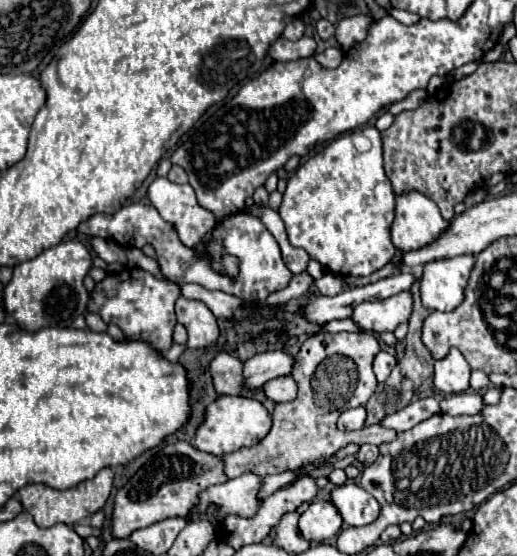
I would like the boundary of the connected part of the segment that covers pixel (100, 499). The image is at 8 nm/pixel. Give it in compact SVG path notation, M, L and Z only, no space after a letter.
M103 468L93 480L85 480L79 486L75 486L75 488L53 490L53 488L43 486L43 484L29 484L29 486L23 486L17 492L17 498L21 500L25 512L29 512L35 518L37 526L41 526L41 528L49 528L49 526L55 526L55 524L73 526L79 520L99 512L105 506L111 490L113 490L113 470L111 468Z

